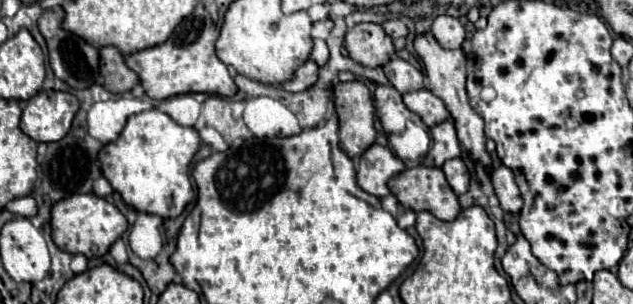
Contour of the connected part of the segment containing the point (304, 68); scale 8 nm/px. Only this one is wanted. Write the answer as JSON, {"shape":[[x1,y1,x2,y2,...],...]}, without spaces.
{"shape":[[307,61,307,63,303,63,303,65,295,71,295,77,293,77,291,81,283,83,281,87,283,87,285,91,305,91,305,89,309,89,309,87,315,85,315,81,317,81,317,77,319,77,317,71,319,71,319,65,317,65,315,61]]}

